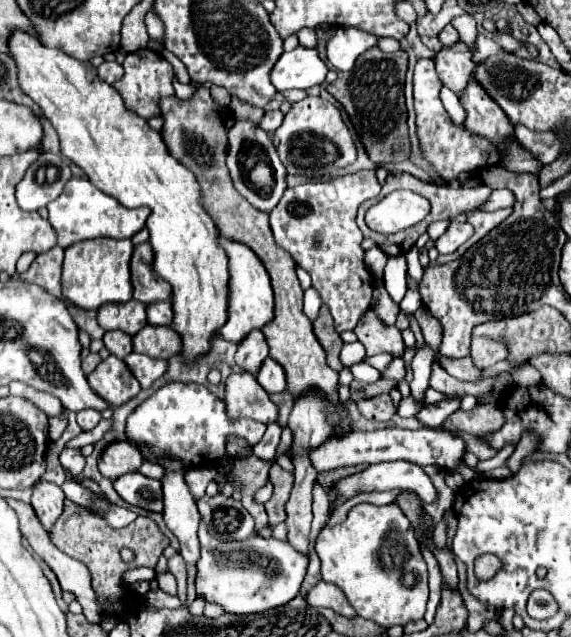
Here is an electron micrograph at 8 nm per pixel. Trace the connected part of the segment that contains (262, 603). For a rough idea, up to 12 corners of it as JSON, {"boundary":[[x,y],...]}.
{"boundary":[[199,526],[197,594],[253,614],[299,594],[289,542],[219,542]]}

